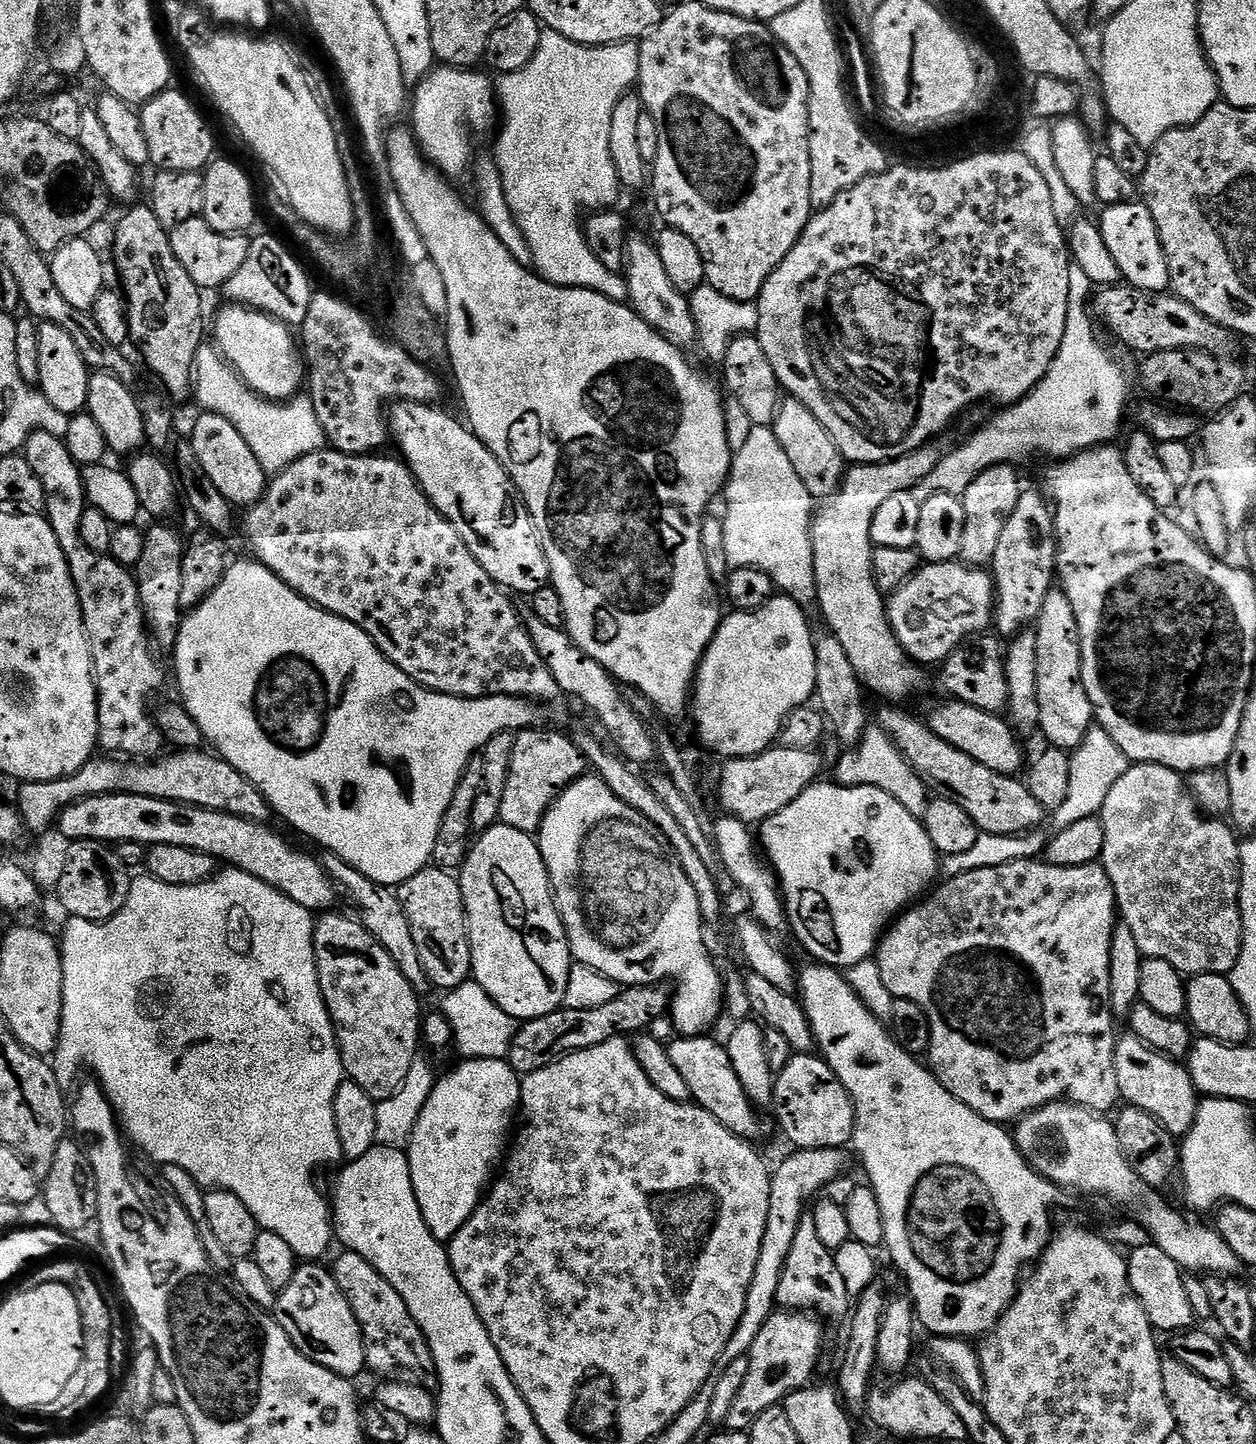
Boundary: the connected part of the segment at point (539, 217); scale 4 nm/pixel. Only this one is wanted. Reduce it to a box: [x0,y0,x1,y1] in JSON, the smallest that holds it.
[494,30,639,302]

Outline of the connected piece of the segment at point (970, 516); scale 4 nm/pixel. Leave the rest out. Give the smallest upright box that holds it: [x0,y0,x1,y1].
[959,463,1022,566]

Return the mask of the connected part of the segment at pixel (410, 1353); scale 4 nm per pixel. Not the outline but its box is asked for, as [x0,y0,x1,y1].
[330,1250,436,1378]

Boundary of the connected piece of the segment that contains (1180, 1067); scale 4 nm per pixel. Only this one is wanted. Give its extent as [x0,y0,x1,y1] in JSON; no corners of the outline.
[1114,1034,1201,1136]

